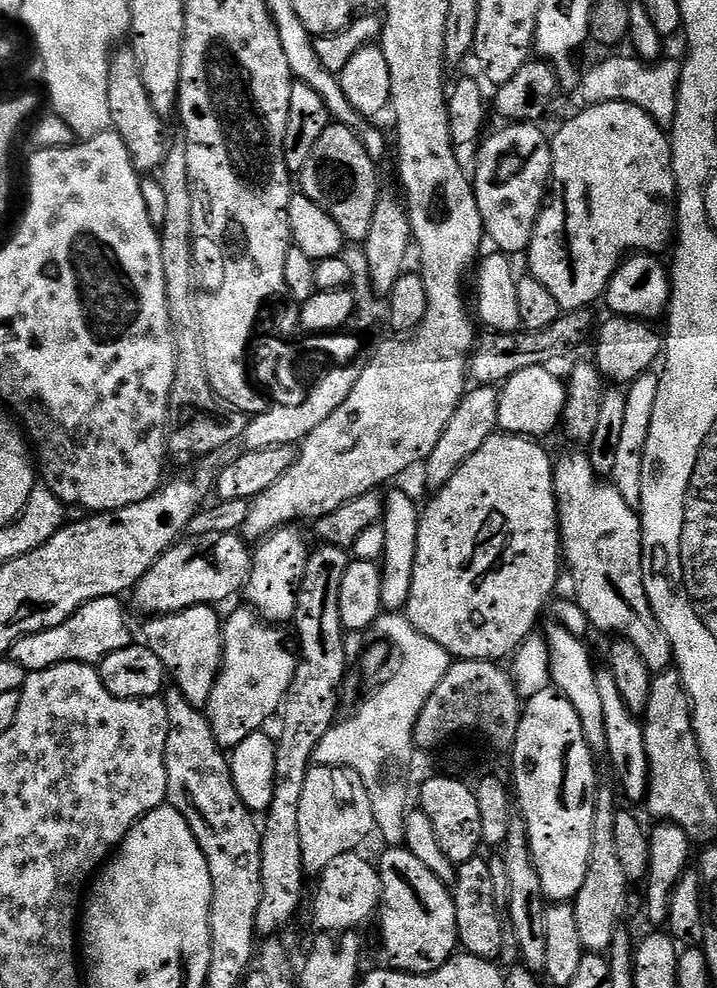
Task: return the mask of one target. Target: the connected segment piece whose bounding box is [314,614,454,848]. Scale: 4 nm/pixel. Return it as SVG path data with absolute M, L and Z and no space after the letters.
M381 614L376 619L374 632L381 641L400 651L400 669L353 714L349 720L341 719L318 742L314 760L317 765L330 768L349 768L362 778L370 794L370 802L376 819L375 831L390 848L402 848L406 842L406 818L410 811L408 792L396 780L388 780L388 767L395 760L404 760L414 752L412 731L414 722L426 698L434 694L442 674L454 662L453 657L438 642L426 638L404 614Z

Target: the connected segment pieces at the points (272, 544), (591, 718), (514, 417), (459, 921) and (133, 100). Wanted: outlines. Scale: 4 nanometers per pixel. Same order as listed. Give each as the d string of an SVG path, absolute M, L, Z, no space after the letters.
M300 526L277 528L255 545L252 554L252 572L246 585L247 607L260 613L260 617L273 626L284 626L295 621L298 590L306 574L310 555L308 540Z
M552 622L548 632L546 631L546 639L550 654L551 687L561 692L570 702L570 706L574 706L578 714L578 722L582 722L582 734L590 746L593 757L607 757L606 721L602 715L602 702L598 695L598 678L596 677L598 670L596 666L592 666L592 656L584 645L585 641L572 634L559 622Z
M530 366L526 370L518 370L510 379L505 380L499 389L500 401L498 402L498 428L501 433L514 436L527 436L529 438L544 438L547 432L557 431L564 415L564 407L568 398L568 390L563 379L560 380L544 366Z
M476 855L458 865L456 880L450 885L456 919L456 938L467 955L483 960L499 961L502 950L503 915L494 902L494 874L490 874L490 859Z
M117 47L108 61L108 89L106 98L110 98L110 118L112 128L126 142L137 172L152 174L164 163L164 124L165 121L154 110L150 94L146 94L146 85L142 83L142 70L138 70L138 58L131 47Z

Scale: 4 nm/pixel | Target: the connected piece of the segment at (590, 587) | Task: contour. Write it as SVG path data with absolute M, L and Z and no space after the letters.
M587 451L568 452L561 460L557 459L554 464L554 486L556 487L556 510L560 518L560 534L562 537L562 560L572 571L572 584L576 587L574 599L578 606L582 606L582 610L586 614L589 625L593 629L601 628L604 632L616 632L617 637L634 642L634 646L638 646L638 654L642 654L646 666L652 673L666 672L673 667L672 647L670 646L670 638L666 634L666 630L662 630L662 626L658 622L658 618L654 614L654 610L650 606L650 598L646 596L646 586L644 585L644 575L642 574L642 558L644 551L642 550L642 526L637 509L626 502L626 498L622 498L622 494L616 489L615 484L605 482L601 477L594 474L594 470L588 461Z

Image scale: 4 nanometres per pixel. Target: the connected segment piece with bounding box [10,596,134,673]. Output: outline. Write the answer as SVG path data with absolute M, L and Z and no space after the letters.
M107 596L83 604L74 615L66 618L66 622L62 622L62 626L54 626L50 630L42 630L38 634L16 640L10 659L18 662L18 666L22 666L29 673L41 672L59 664L99 665L110 654L128 648L134 642L128 616L120 603L117 597Z

